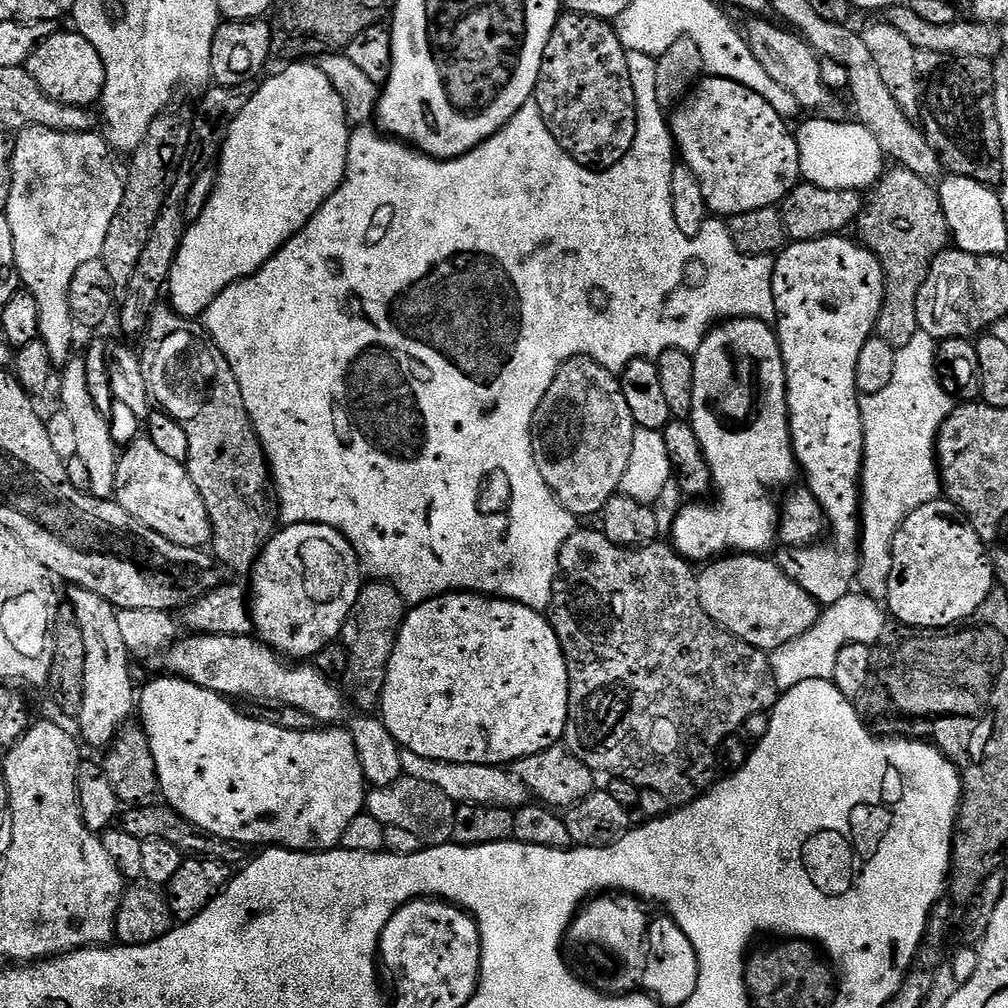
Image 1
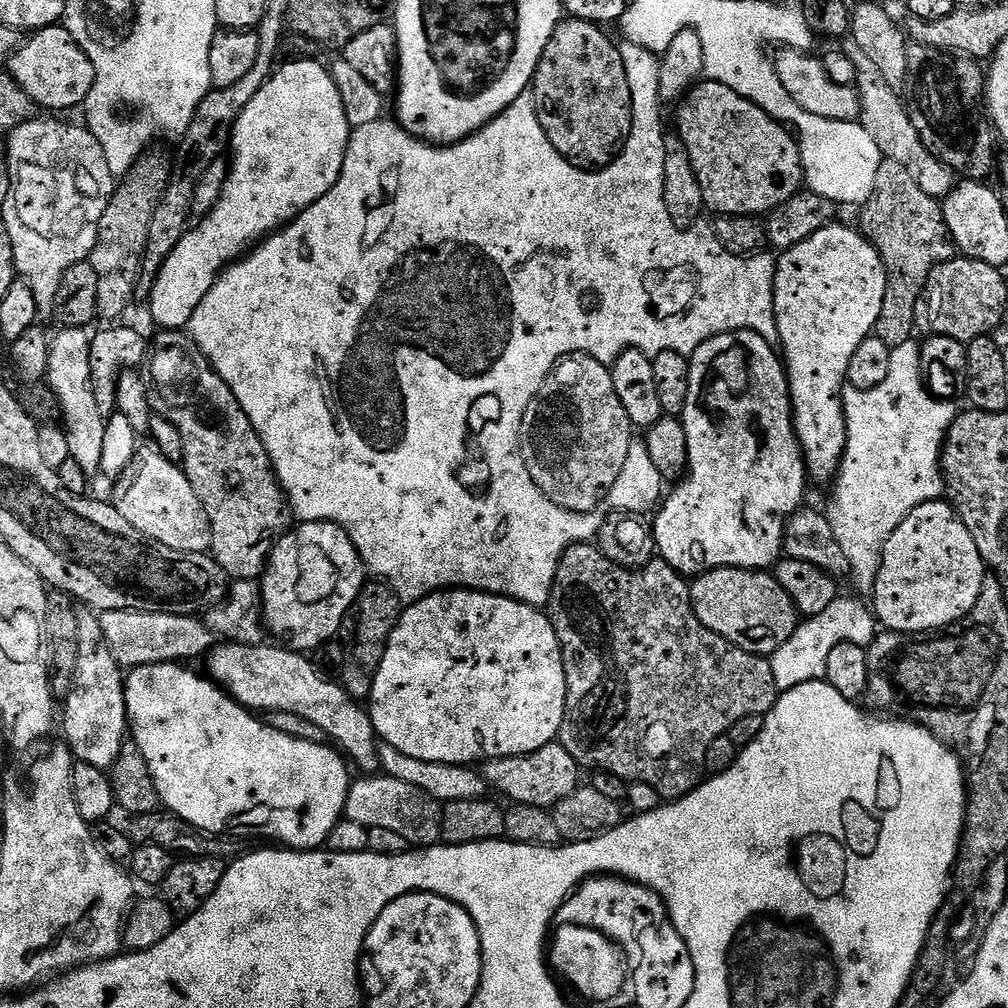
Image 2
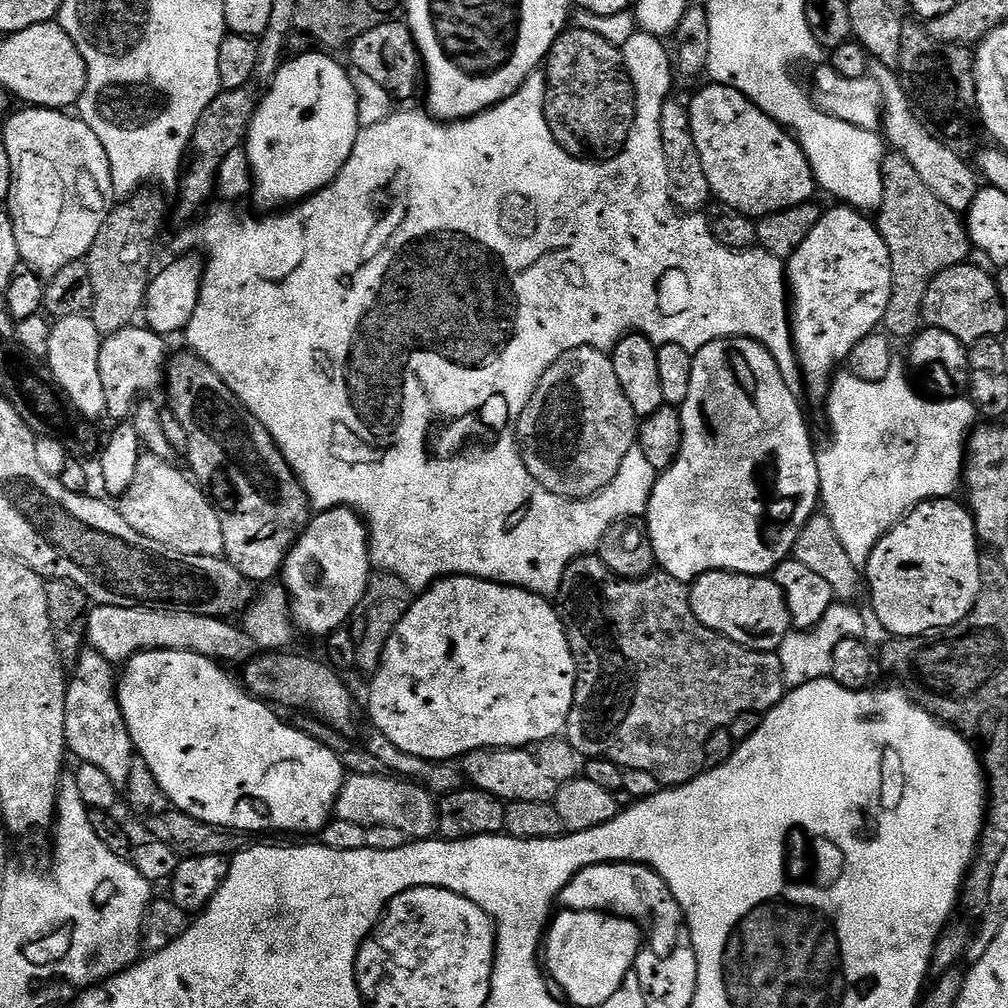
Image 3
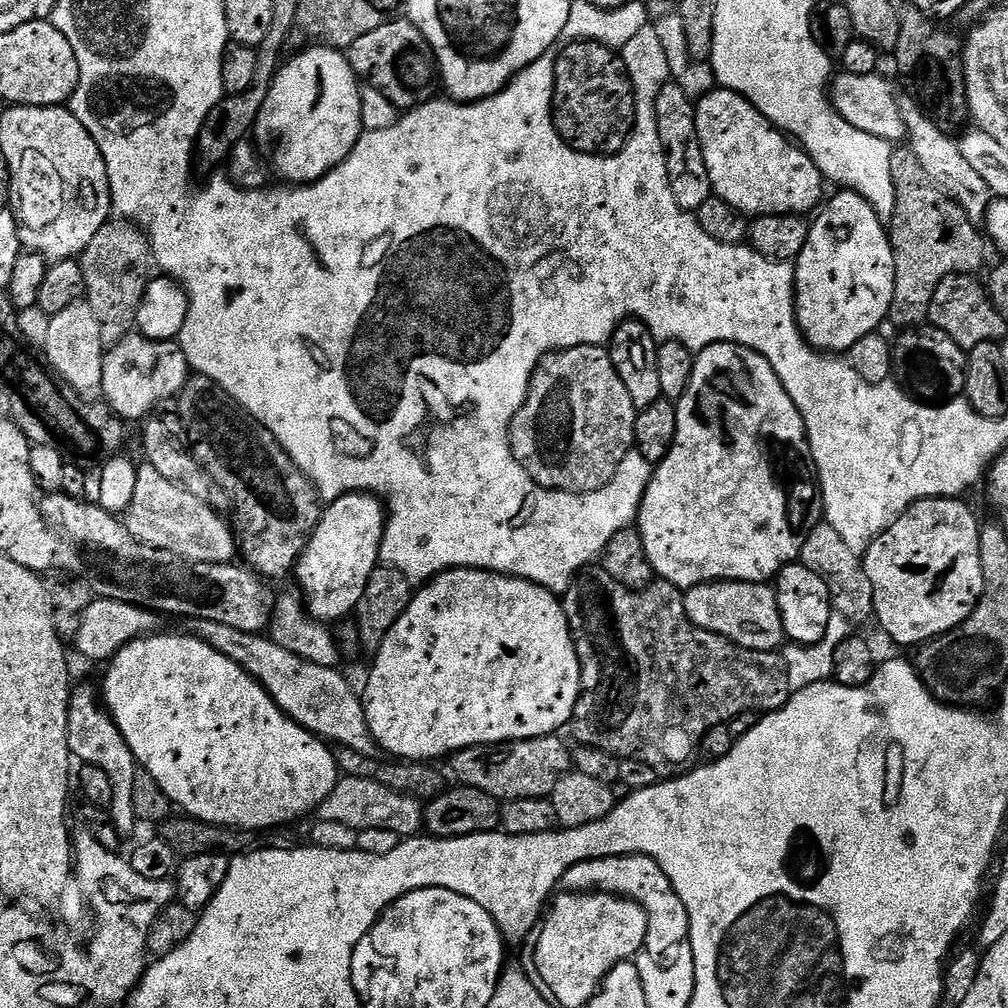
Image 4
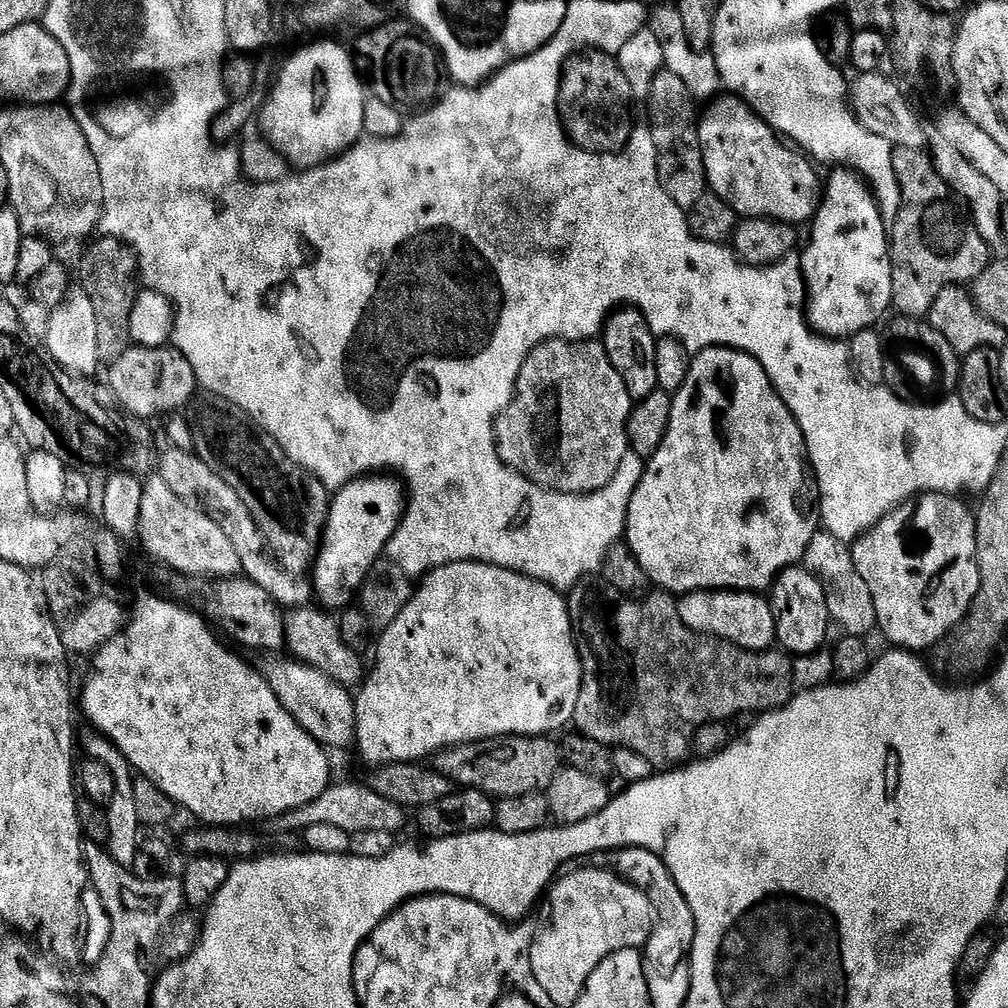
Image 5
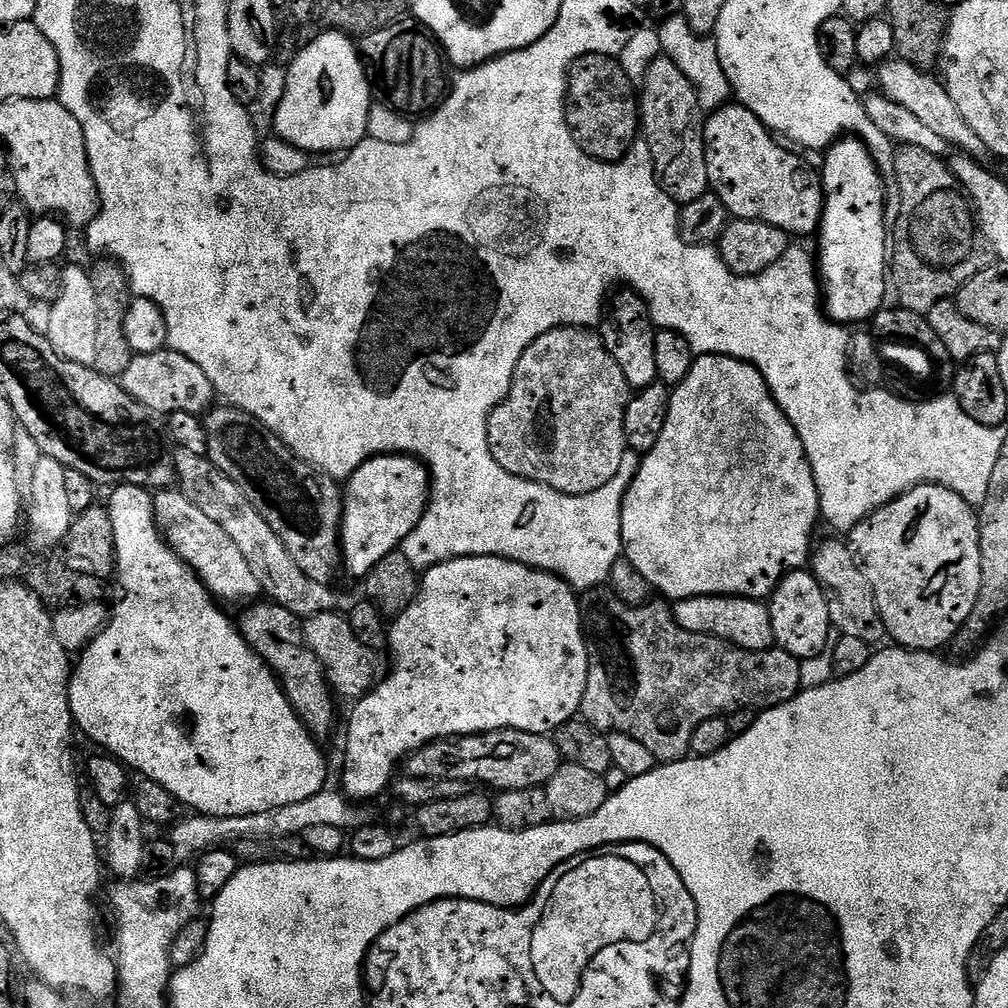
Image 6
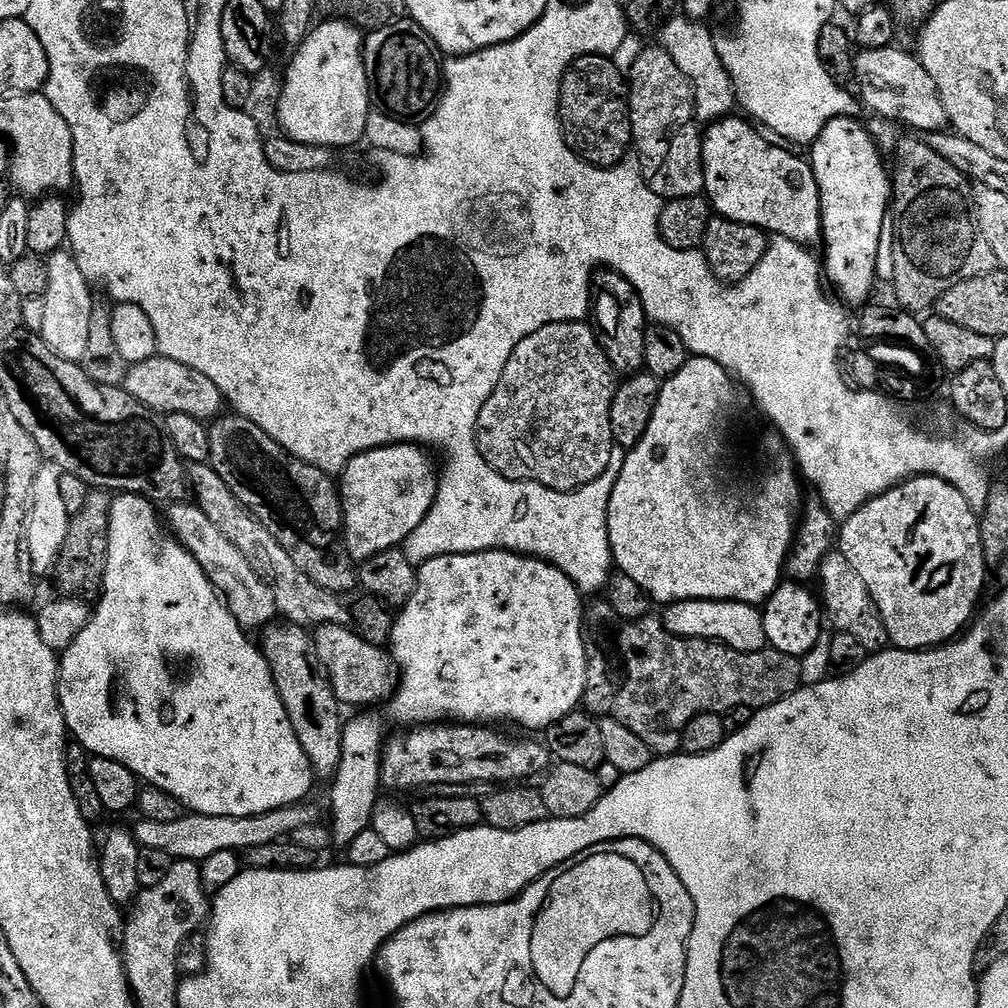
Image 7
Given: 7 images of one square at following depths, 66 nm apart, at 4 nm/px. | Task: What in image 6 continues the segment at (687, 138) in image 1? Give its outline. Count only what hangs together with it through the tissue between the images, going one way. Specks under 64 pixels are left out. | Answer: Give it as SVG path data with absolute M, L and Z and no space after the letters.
M728 102L712 112L704 122L704 153L711 191L724 204L729 217L738 220L761 220L778 226L789 237L808 236L817 231L824 218L824 185L816 172L800 156L791 152L766 125L739 102Z

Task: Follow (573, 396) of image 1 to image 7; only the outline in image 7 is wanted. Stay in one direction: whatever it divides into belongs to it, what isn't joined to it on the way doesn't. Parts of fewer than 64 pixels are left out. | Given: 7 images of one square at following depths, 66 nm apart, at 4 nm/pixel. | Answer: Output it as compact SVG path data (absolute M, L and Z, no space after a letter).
M567 320L550 326L542 326L542 330L530 334L525 340L518 342L518 346L506 366L504 376L500 379L499 386L490 394L486 406L482 406L480 417L476 423L476 443L480 446L480 453L484 455L484 461L495 472L503 474L507 480L532 480L536 484L553 488L559 492L577 492L579 488L584 488L590 482L594 482L602 473L613 467L612 451L617 451L618 445L616 429L612 423L612 404L616 401L617 387L618 373L604 352L597 329L591 323Z

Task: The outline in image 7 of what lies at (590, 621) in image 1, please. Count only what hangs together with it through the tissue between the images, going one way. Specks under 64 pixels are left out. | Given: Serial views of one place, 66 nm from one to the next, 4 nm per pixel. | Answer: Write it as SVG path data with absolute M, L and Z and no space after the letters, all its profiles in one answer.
M652 619L635 620L636 628L628 628L628 632L624 632L619 649L624 652L622 681L628 688L612 688L612 692L600 700L600 708L612 708L612 712L616 712L613 720L625 724L644 739L653 753L660 756L679 753L682 734L686 726L698 718L698 714L727 714L743 704L749 704L754 710L769 708L802 687L801 661L795 656L782 654L771 646L761 652L743 652L721 644L719 640L685 640L682 636L667 632L659 619Z

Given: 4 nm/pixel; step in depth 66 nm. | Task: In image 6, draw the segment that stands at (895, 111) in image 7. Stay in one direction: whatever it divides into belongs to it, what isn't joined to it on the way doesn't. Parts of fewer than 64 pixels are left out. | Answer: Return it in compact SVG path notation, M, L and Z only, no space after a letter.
M899 58L884 61L879 65L877 72L880 72L876 80L880 83L879 91L883 96L898 102L898 106L902 106L903 109L910 110L910 114L914 114L931 132L946 138L946 142L953 149L958 148L956 150L972 158L985 155L986 149L982 138L978 138L978 134L974 134L974 130L966 126L966 118L958 114L958 106L954 106L954 98L950 98L950 94L937 77L935 80L935 75L923 72L921 68L916 68Z

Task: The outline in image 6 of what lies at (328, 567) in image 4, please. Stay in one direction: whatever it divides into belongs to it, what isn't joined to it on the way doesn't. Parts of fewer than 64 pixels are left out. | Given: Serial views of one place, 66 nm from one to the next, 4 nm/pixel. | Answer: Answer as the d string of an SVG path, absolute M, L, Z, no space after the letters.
M389 454L387 456L373 456L353 476L349 476L346 487L342 492L344 501L344 517L340 519L340 550L342 553L342 568L352 576L363 578L370 574L370 570L386 554L397 551L403 545L407 536L418 526L428 508L430 499L430 477L428 469L419 459L407 454Z

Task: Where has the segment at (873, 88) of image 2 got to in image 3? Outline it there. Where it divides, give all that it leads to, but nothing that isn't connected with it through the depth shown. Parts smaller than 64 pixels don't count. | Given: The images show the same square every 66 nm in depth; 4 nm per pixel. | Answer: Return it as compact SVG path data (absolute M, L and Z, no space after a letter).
M873 63L870 68L870 76L871 79L878 82L885 97L882 134L889 147L907 158L910 164L914 166L914 170L918 171L927 188L940 201L944 202L946 206L950 206L958 214L967 213L980 189L980 180L975 169L965 160L965 157L950 150L924 124L912 106L897 71L880 63Z

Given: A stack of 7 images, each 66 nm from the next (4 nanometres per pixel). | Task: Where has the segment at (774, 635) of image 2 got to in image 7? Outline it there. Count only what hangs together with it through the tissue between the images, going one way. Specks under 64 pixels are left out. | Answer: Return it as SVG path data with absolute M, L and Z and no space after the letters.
M678 600L663 609L662 623L667 632L682 636L685 640L719 640L721 644L743 652L761 652L769 647L764 625L764 613L751 604L739 604L733 600Z

